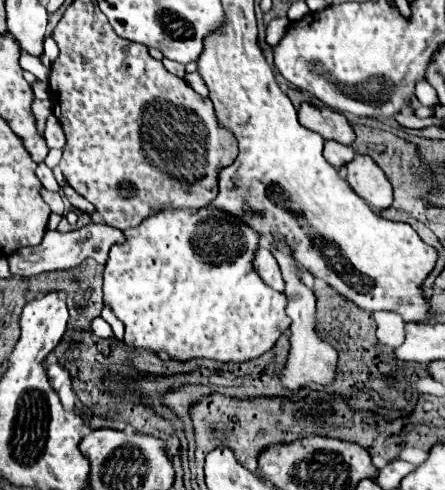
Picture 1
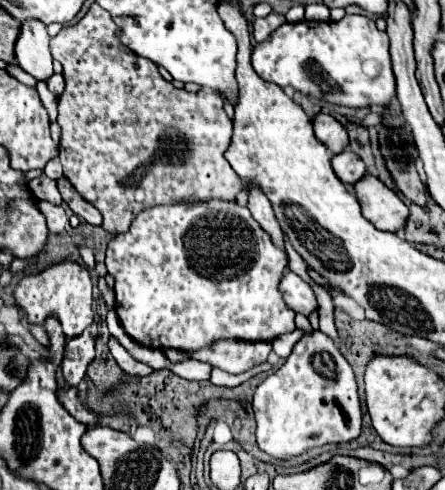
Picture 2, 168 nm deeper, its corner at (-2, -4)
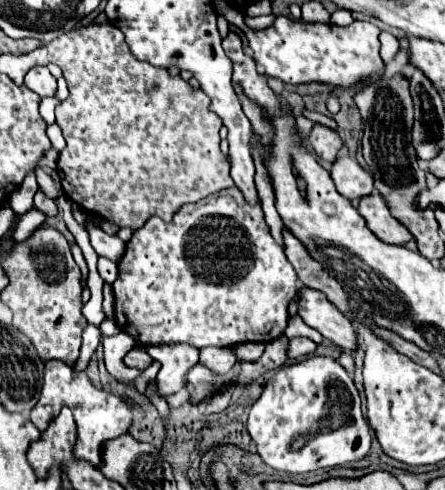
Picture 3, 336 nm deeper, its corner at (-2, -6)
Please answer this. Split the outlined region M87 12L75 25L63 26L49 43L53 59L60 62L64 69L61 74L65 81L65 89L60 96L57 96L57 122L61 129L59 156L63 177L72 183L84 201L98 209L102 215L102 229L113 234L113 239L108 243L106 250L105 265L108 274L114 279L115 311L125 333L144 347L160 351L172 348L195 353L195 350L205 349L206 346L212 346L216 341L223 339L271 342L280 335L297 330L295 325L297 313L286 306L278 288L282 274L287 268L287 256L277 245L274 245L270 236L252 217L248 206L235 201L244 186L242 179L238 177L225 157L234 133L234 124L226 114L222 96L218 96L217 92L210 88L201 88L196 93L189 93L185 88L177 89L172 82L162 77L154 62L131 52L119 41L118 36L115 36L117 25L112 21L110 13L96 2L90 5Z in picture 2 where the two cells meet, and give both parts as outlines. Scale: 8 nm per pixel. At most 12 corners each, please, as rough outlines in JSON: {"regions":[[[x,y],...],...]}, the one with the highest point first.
{"regions":[[[96,2],[49,44],[63,177],[113,235],[236,200],[222,96]],[[240,201],[142,208],[106,250],[134,341],[297,330]]]}

